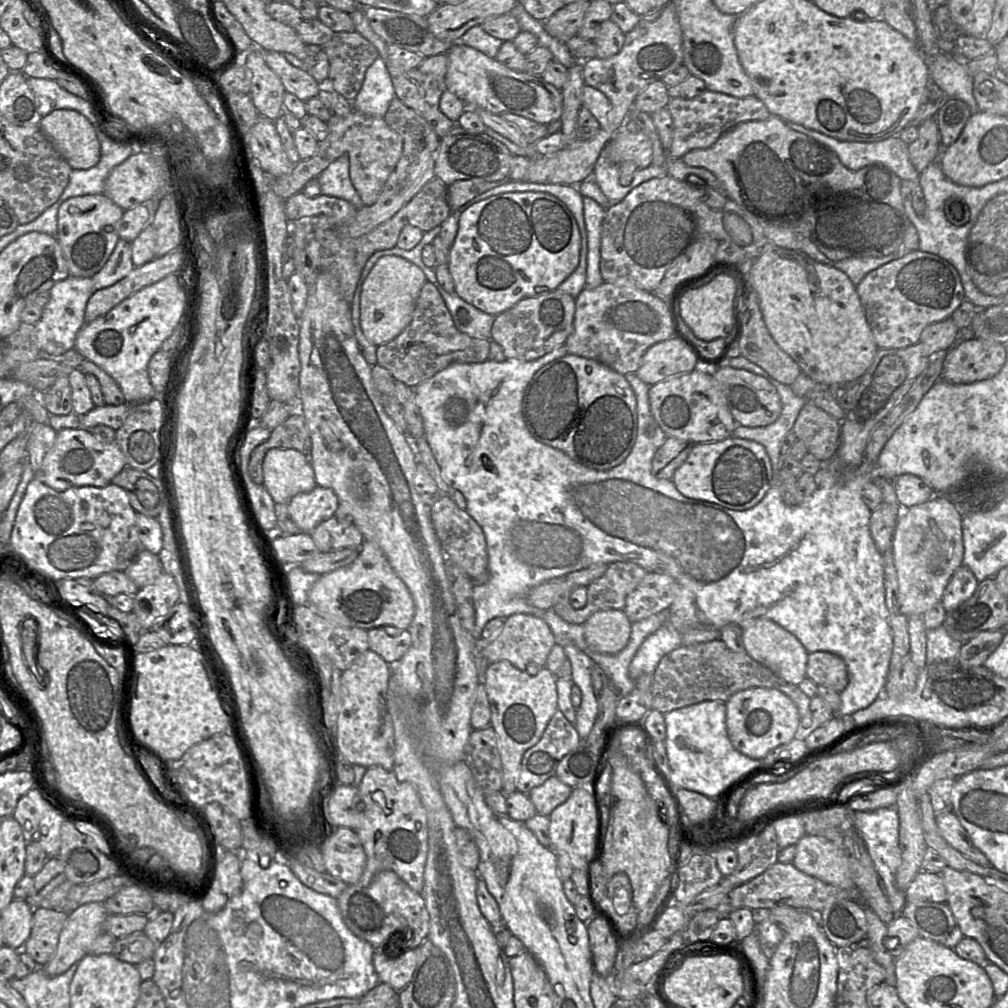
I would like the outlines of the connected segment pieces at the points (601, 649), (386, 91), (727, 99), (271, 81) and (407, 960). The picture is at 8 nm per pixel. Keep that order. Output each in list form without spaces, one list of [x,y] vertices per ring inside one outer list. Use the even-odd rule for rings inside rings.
[[[623,610],[596,612],[583,627],[589,648],[601,654],[619,653],[627,645],[631,634],[631,623]]]
[[[379,56],[367,69],[363,85],[353,101],[353,109],[375,118],[384,118],[396,96],[385,61]]]
[[[707,89],[692,99],[670,98],[667,109],[674,127],[667,155],[674,158],[682,158],[694,149],[712,146],[722,134],[742,122],[763,121],[771,115],[764,103],[755,95],[736,98]]]
[[[254,45],[245,55],[245,66],[251,73],[250,97],[258,113],[275,121],[284,115],[283,99],[286,93],[280,78],[263,58],[263,51]]]
[[[374,949],[373,965],[381,983],[388,984],[400,992],[411,981],[417,966],[417,949],[406,949],[389,953],[384,949]]]

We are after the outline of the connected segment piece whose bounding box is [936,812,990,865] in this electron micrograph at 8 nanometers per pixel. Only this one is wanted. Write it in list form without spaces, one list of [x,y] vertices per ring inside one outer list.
[[[953,812],[936,815],[936,823],[943,838],[961,854],[980,865],[990,865],[987,857],[973,844],[968,832]]]

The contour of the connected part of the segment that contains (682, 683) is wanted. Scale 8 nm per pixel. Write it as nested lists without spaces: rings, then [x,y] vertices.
[[[721,639],[692,645],[681,645],[664,655],[652,676],[651,709],[666,714],[673,710],[703,701],[727,702],[738,691],[753,687],[775,689],[787,695],[797,706],[800,722],[795,738],[804,740],[817,727],[810,711],[810,701],[795,685],[786,682],[773,671],[751,658],[746,651],[734,652]]]

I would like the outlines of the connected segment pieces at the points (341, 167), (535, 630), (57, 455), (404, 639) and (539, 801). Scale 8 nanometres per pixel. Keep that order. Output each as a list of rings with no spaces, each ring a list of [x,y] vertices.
[[[347,154],[332,162],[316,179],[320,185],[322,195],[344,199],[357,209],[364,206],[350,179]]]
[[[516,613],[504,620],[501,632],[491,641],[485,642],[480,650],[489,663],[507,661],[525,671],[529,664],[545,667],[548,655],[555,644],[557,644],[555,637],[543,618],[527,613]]]
[[[66,428],[57,432],[55,443],[34,478],[57,491],[81,486],[105,487],[126,465],[126,458],[115,441],[104,443],[89,429]]]
[[[373,628],[367,633],[370,650],[377,653],[390,665],[395,665],[412,644],[412,637],[408,630],[403,630],[397,636],[388,635],[384,628]]]
[[[552,776],[525,794],[534,804],[537,813],[549,816],[557,806],[568,799],[572,790],[573,788],[562,783],[556,776]]]

